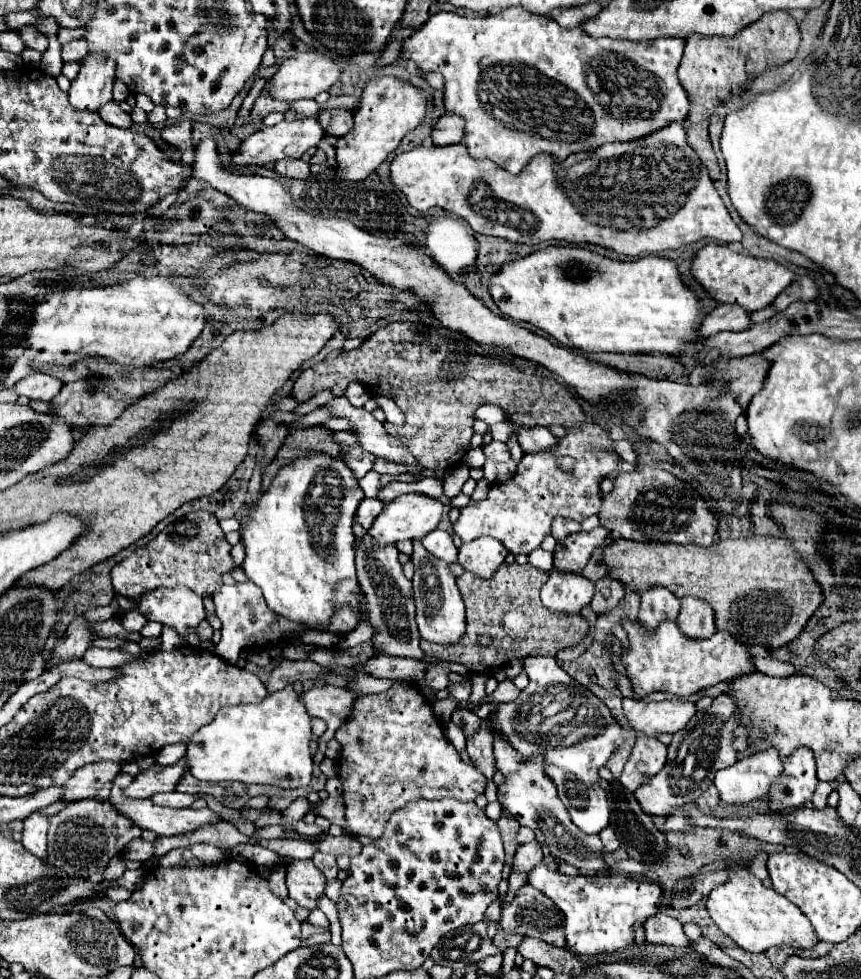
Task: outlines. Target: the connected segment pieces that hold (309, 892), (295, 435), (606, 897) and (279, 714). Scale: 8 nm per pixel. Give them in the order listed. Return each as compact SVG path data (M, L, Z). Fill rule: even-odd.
M288 860L286 862L286 884L290 898L298 902L298 906L306 906L310 910L316 908L316 898L324 892L322 872L314 866L312 860Z
M308 426L302 430L292 430L284 444L280 446L276 458L264 468L262 486L268 486L280 466L290 462L300 452L326 452L330 456L340 454L340 444L334 440L334 432L324 426Z
M544 862L534 866L528 874L528 884L538 888L542 894L552 898L552 902L564 912L564 934L566 946L584 956L594 956L602 952L616 952L634 942L634 922L644 922L646 918L658 914L660 886L654 882L634 882L626 876L568 876L562 872L552 872Z
M290 686L270 694L260 704L238 704L218 710L214 720L188 742L190 774L204 782L236 780L242 784L272 784L306 788L312 778L312 718Z

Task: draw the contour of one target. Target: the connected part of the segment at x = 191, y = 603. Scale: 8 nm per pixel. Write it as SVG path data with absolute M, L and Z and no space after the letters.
M188 586L158 588L138 598L138 612L148 620L176 628L184 638L194 636L194 628L206 618L202 598Z

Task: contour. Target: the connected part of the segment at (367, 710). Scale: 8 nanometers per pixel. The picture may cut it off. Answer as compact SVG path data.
M394 680L390 690L386 692L358 696L354 700L350 716L336 730L336 740L342 744L338 776L342 778L342 796L346 802L346 830L354 836L380 838L390 814L410 800L456 798L460 802L468 802L482 794L488 782L486 778L482 778L482 772L476 770L476 766L466 764L460 758L460 754L448 742L428 700L416 686L406 680Z

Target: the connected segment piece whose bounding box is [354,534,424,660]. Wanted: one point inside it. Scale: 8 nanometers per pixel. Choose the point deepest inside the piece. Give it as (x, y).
(389, 593)

